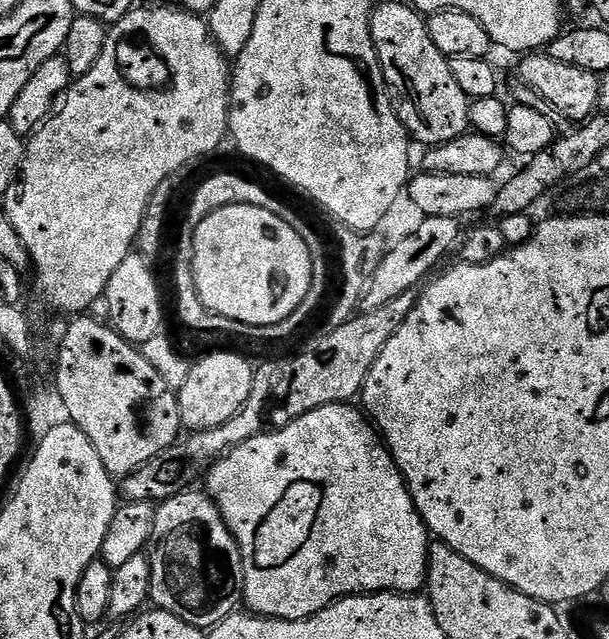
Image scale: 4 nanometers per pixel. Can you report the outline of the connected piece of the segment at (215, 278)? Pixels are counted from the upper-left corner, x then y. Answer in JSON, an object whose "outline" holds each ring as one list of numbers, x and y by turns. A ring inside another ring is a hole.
{"outline":[[239,204,238,206,226,206,222,210,214,210,193,231,194,254,192,255,192,273,196,289,200,295,200,300,210,310,214,310,217,316,225,316,228,319,234,319,236,322,248,323,252,327,266,327,274,323,280,323,287,318,288,314,297,308,297,305,304,301,306,290,313,287,312,280,312,252,311,247,306,246,304,240,291,228,278,214,270,214,270,210,262,210,258,206,249,204]]}

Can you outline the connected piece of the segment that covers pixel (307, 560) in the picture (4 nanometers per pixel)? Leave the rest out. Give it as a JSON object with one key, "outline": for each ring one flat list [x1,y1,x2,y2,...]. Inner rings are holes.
{"outline":[[351,403,327,404,321,408,302,414,285,428,255,436,242,446,232,449,226,458,221,458,206,473,206,491,220,508,226,526,234,534,244,559,244,598,247,611,257,616,267,616,269,620,305,620,329,608,345,596,363,596,374,592,402,592,416,594,428,582,428,550,430,533,424,519,416,513,416,504,404,480,404,475,396,468,392,453,382,443,382,437,370,423,369,417,359,407]]}

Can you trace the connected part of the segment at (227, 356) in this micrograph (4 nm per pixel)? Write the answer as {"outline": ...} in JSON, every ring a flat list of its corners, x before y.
{"outline":[[216,352,213,356,196,360,191,365,189,377,176,394,181,425,195,434,222,426,222,422,234,418,234,414,242,410,246,398,250,398,253,371,253,365,248,365,247,358,236,352]]}

